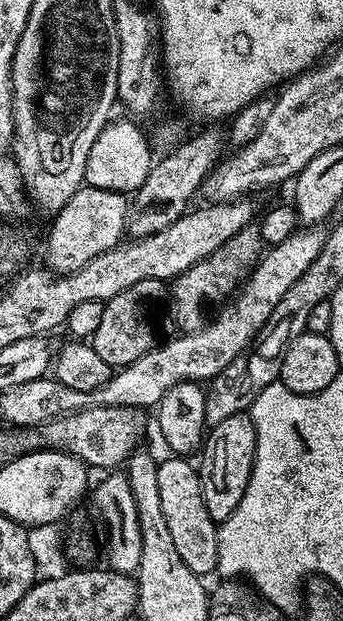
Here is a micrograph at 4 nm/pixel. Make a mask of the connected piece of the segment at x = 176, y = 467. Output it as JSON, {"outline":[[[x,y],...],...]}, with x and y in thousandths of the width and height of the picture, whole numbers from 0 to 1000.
{"outline":[[[496,733],[487,734],[487,742],[478,739],[461,742],[461,757],[455,758],[455,773],[466,784],[466,812],[478,815],[478,837],[490,841],[490,855],[501,860],[501,874],[513,879],[513,889],[525,894],[525,900],[548,911],[548,915],[580,926],[603,926],[601,923],[624,923],[636,915],[636,845],[618,836],[618,829],[606,829],[606,816],[595,810],[595,797],[589,795],[589,770],[580,757],[571,754],[563,741],[545,739],[531,733]]]}

